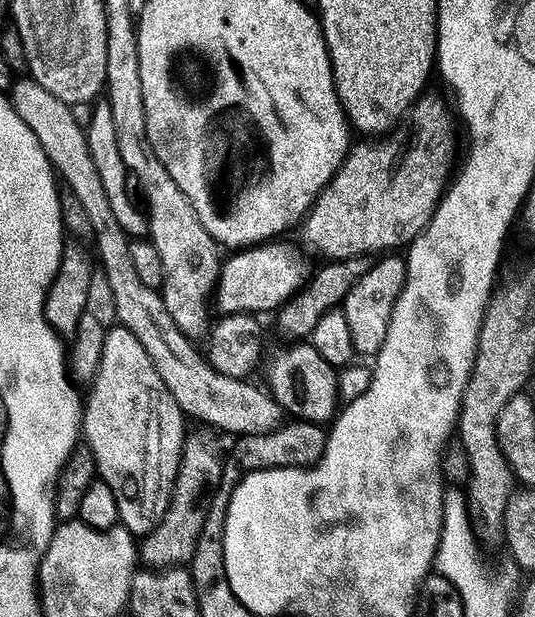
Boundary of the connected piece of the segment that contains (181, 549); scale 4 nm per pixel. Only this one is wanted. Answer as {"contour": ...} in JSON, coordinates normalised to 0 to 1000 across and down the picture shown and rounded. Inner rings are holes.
{"contour":[[[355,702],[338,733],[338,750],[333,755],[331,780],[323,788],[321,812],[316,825],[297,849],[280,857],[271,874],[260,878],[260,904],[273,919],[290,924],[338,921],[359,912],[368,877],[381,856],[385,828],[368,827],[368,812],[376,799],[391,788],[398,773],[407,773],[417,744],[406,737],[406,716],[391,703]]]}

